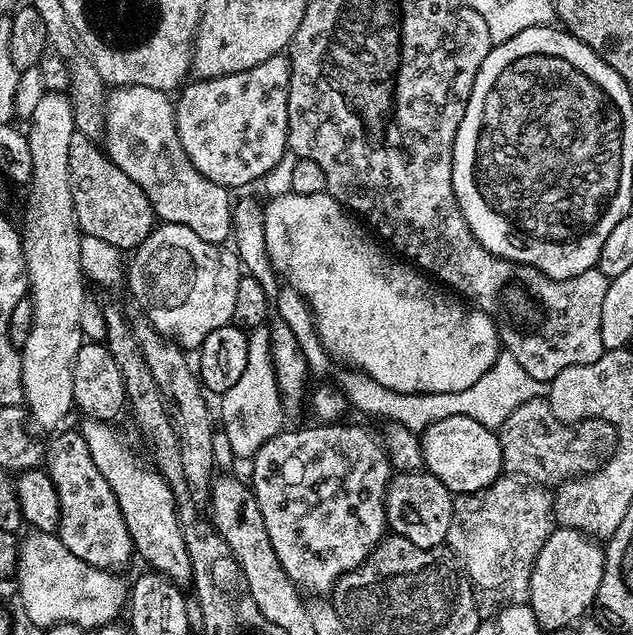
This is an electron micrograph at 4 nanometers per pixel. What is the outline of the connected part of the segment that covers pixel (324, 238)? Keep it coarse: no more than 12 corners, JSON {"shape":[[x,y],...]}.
{"shape":[[327,191],[263,205],[321,343],[390,390],[474,386],[490,316]]}

